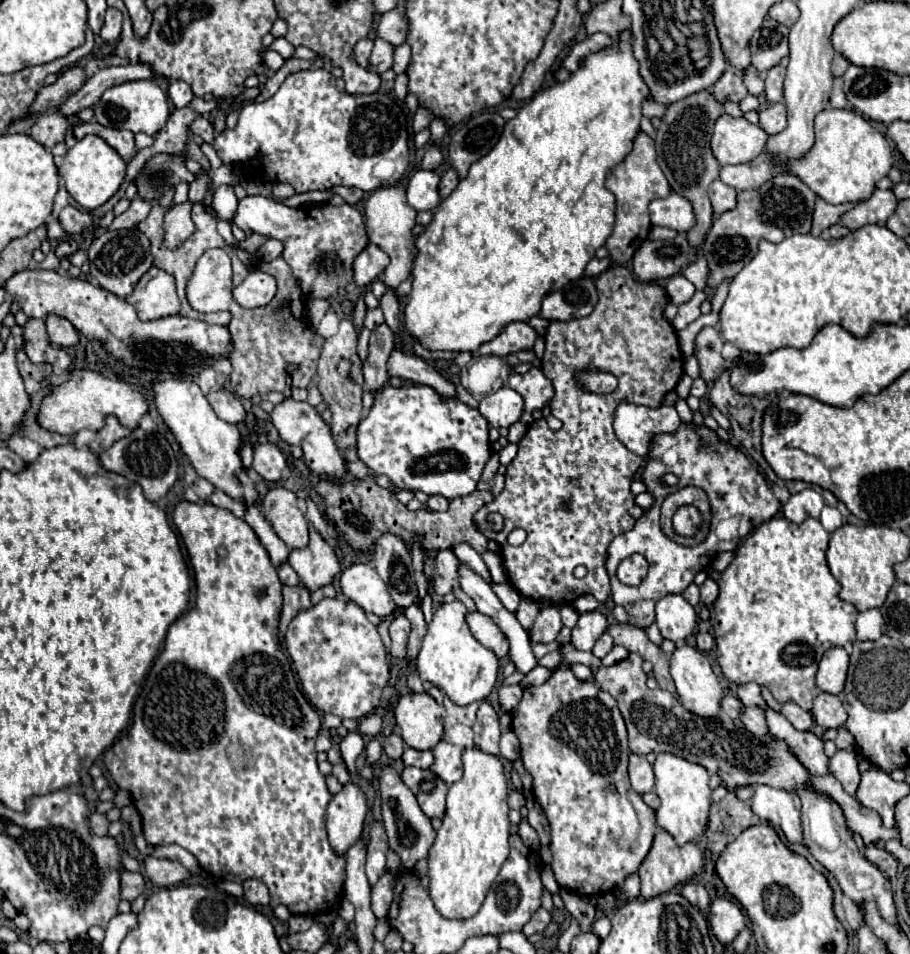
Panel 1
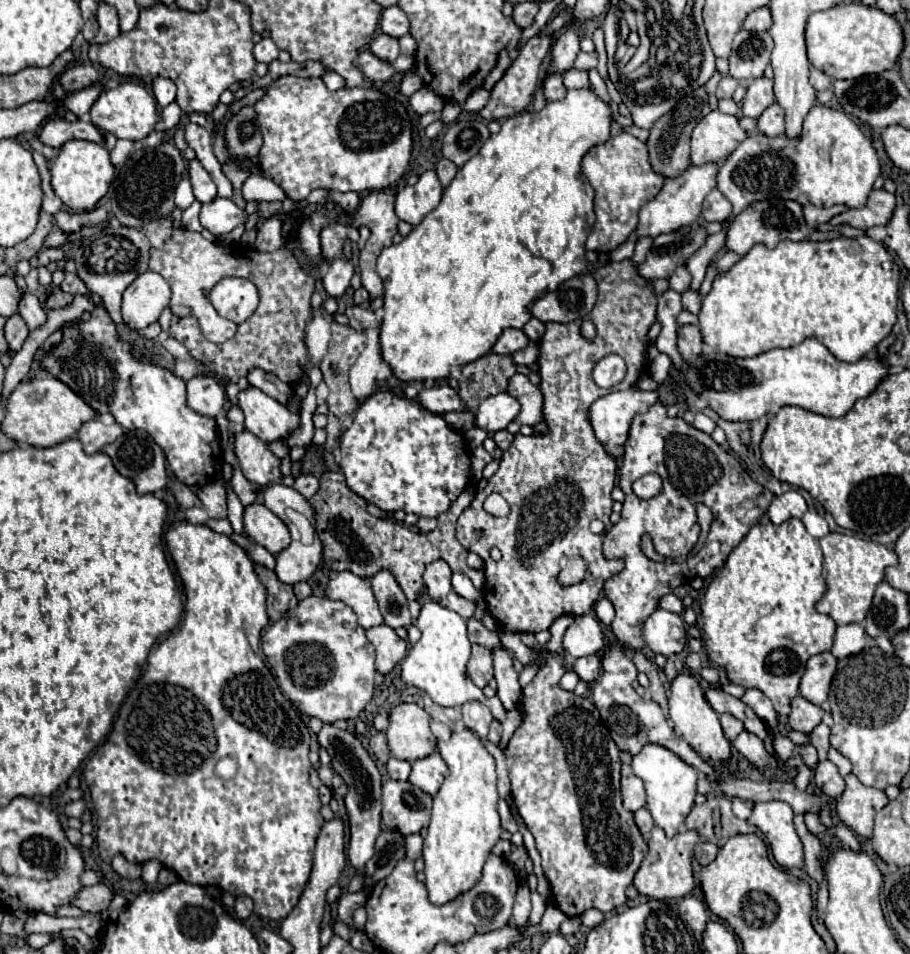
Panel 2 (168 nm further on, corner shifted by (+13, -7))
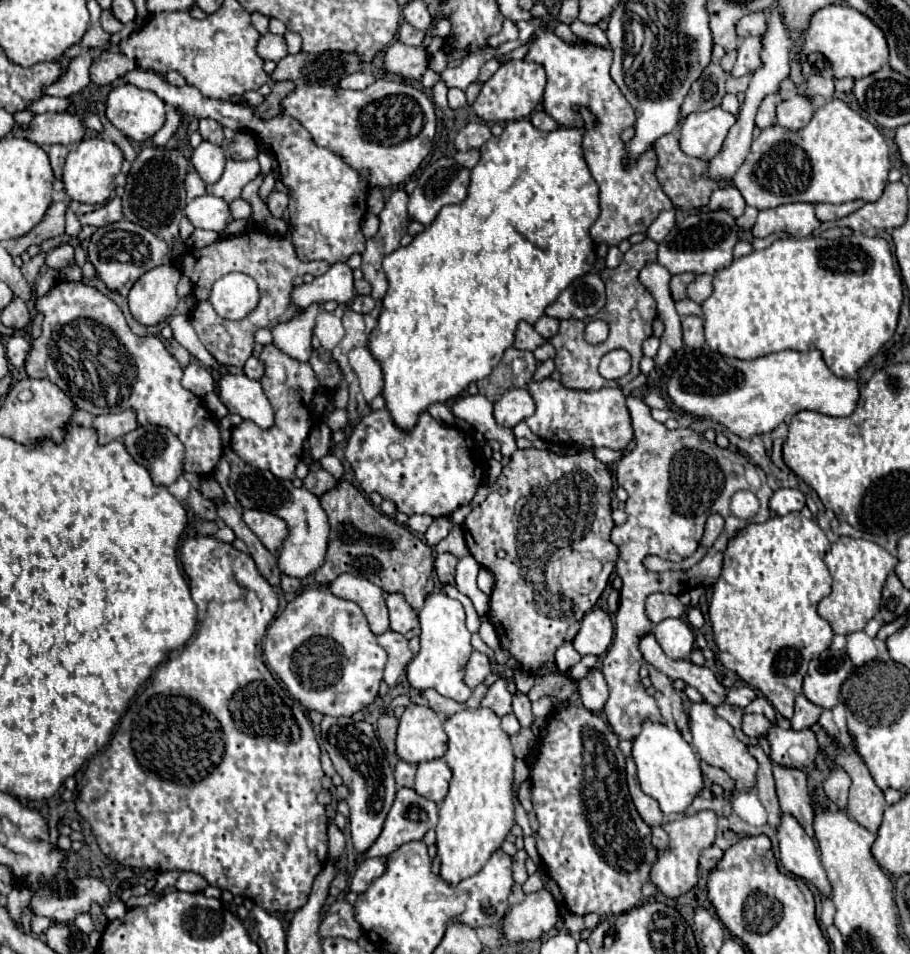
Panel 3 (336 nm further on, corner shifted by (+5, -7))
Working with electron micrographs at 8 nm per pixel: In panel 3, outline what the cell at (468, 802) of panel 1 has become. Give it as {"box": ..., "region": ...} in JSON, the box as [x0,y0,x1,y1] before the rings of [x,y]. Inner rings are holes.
{"box":[435,708,515,886],"region":[[[487,708],[453,714],[443,728],[449,738],[445,760],[453,770],[453,778],[449,784],[449,794],[441,804],[435,832],[437,856],[441,860],[439,876],[447,884],[455,886],[483,868],[487,858],[501,848],[505,836],[515,824],[511,802],[515,756],[509,736],[501,730],[499,716]]]}

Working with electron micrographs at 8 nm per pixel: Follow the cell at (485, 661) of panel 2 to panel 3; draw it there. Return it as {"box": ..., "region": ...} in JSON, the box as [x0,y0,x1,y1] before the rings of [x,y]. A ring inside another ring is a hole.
{"box":[465,650,493,688],"region":[[[475,650],[475,652],[471,654],[471,658],[469,658],[467,668],[465,668],[465,684],[467,684],[469,688],[475,688],[475,686],[477,686],[479,682],[483,682],[491,672],[493,672],[493,668],[491,668],[489,656]]]}

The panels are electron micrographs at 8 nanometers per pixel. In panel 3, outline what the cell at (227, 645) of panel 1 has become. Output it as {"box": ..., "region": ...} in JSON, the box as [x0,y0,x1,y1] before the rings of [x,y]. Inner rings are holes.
{"box":[77,536,327,912],"region":[[[195,536],[187,538],[181,546],[181,564],[189,578],[191,598],[197,606],[197,630],[191,640],[181,648],[169,654],[151,674],[143,692],[133,700],[127,714],[121,718],[119,728],[109,742],[103,754],[95,754],[85,770],[83,788],[77,798],[77,812],[91,824],[93,834],[99,842],[101,852],[117,866],[123,868],[149,868],[155,872],[181,870],[195,872],[203,876],[209,886],[217,886],[221,890],[229,890],[231,894],[239,894],[251,898],[257,906],[275,912],[295,912],[299,910],[311,892],[311,884],[315,876],[321,872],[327,862],[327,808],[317,802],[317,794],[321,792],[321,762],[319,762],[319,744],[311,726],[311,720],[303,716],[301,704],[273,678],[273,674],[263,664],[263,636],[267,632],[269,622],[275,618],[279,600],[271,584],[257,572],[255,562],[249,554],[235,550],[231,544],[217,542],[213,536]]]}

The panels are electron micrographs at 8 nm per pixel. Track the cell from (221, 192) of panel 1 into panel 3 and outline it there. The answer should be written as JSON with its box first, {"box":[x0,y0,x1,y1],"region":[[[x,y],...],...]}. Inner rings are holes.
{"box":[191,142,225,186],"region":[[[201,142],[199,148],[193,150],[191,164],[195,172],[201,176],[205,186],[211,186],[211,182],[219,182],[225,166],[225,156],[221,146],[215,146],[211,142]]]}

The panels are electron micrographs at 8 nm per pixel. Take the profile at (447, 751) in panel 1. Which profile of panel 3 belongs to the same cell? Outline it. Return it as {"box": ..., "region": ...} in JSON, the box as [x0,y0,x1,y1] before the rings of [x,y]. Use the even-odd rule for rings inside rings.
{"box":[415,758,451,804],"region":[[[443,758],[421,762],[417,766],[415,792],[423,798],[433,800],[435,804],[441,804],[443,798],[447,796],[449,780],[451,780],[451,768]]]}

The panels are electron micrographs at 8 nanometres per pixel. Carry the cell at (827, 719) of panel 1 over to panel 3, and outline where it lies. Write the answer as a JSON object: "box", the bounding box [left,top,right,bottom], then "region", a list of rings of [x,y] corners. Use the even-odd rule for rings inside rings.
{"box":[791,694,823,730],"region":[[[799,694],[795,698],[795,714],[791,718],[791,726],[795,730],[807,730],[807,728],[811,728],[819,720],[821,712],[823,712],[821,706],[809,702],[803,694]]]}

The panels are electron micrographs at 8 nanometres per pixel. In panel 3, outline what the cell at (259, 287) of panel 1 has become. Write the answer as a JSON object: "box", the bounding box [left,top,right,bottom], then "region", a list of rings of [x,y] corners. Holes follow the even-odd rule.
{"box":[209,272,259,320],"region":[[[233,272],[213,284],[209,302],[219,316],[239,320],[251,314],[251,310],[255,310],[255,306],[259,304],[259,288],[255,286],[255,280],[251,276]]]}

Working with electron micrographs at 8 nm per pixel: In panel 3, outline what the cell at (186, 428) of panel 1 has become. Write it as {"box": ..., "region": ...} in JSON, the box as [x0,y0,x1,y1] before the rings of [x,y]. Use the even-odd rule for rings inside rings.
{"box":[25,282,221,476],"region":[[[57,282],[47,296],[37,298],[35,308],[45,314],[43,334],[33,340],[31,352],[25,362],[25,372],[29,378],[47,378],[55,382],[81,410],[99,414],[115,414],[125,408],[135,410],[137,422],[157,424],[169,428],[185,446],[183,472],[193,472],[197,476],[211,476],[221,454],[221,432],[213,414],[203,406],[203,400],[191,394],[181,386],[183,368],[179,362],[167,352],[165,344],[157,336],[137,336],[125,322],[121,308],[103,296],[99,290],[91,286],[83,286],[81,282]]]}

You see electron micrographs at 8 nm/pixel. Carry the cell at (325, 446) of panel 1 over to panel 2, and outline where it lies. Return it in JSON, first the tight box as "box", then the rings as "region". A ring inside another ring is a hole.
{"box":[237,386,299,442],"region":[[[255,386],[239,390],[237,406],[245,414],[245,428],[267,442],[289,438],[289,434],[293,434],[299,426],[297,414],[289,412],[287,406],[269,398]]]}

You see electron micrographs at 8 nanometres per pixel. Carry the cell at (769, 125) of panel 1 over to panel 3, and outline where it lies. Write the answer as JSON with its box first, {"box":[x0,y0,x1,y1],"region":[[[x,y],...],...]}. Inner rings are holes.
{"box":[777,94,813,130],"region":[[[795,94],[777,106],[777,124],[787,130],[803,128],[811,120],[811,116],[813,116],[811,100],[801,94]]]}

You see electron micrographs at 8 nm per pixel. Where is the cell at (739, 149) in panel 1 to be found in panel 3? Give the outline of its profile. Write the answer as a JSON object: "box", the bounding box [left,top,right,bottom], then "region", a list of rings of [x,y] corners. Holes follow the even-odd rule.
{"box":[679,108,735,162],"region":[[[723,108],[689,114],[681,126],[679,146],[687,156],[709,162],[715,154],[719,154],[723,140],[733,124],[735,116],[725,112]]]}

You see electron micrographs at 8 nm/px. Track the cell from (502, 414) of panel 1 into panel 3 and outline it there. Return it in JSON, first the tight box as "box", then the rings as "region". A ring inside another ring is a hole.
{"box":[493,388,535,428],"region":[[[515,388],[515,390],[505,392],[501,396],[501,400],[495,402],[493,416],[499,426],[513,428],[521,420],[529,418],[533,412],[535,412],[535,402],[533,402],[531,394],[523,388]]]}

